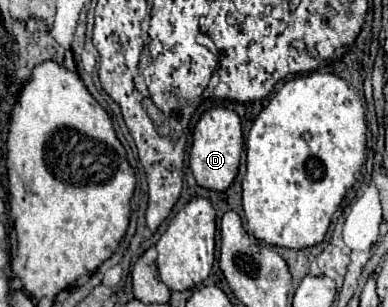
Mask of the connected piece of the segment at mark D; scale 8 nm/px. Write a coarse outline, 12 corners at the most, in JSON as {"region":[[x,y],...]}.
{"region":[[214,107],[196,123],[196,183],[226,191],[244,149],[240,117]]}

